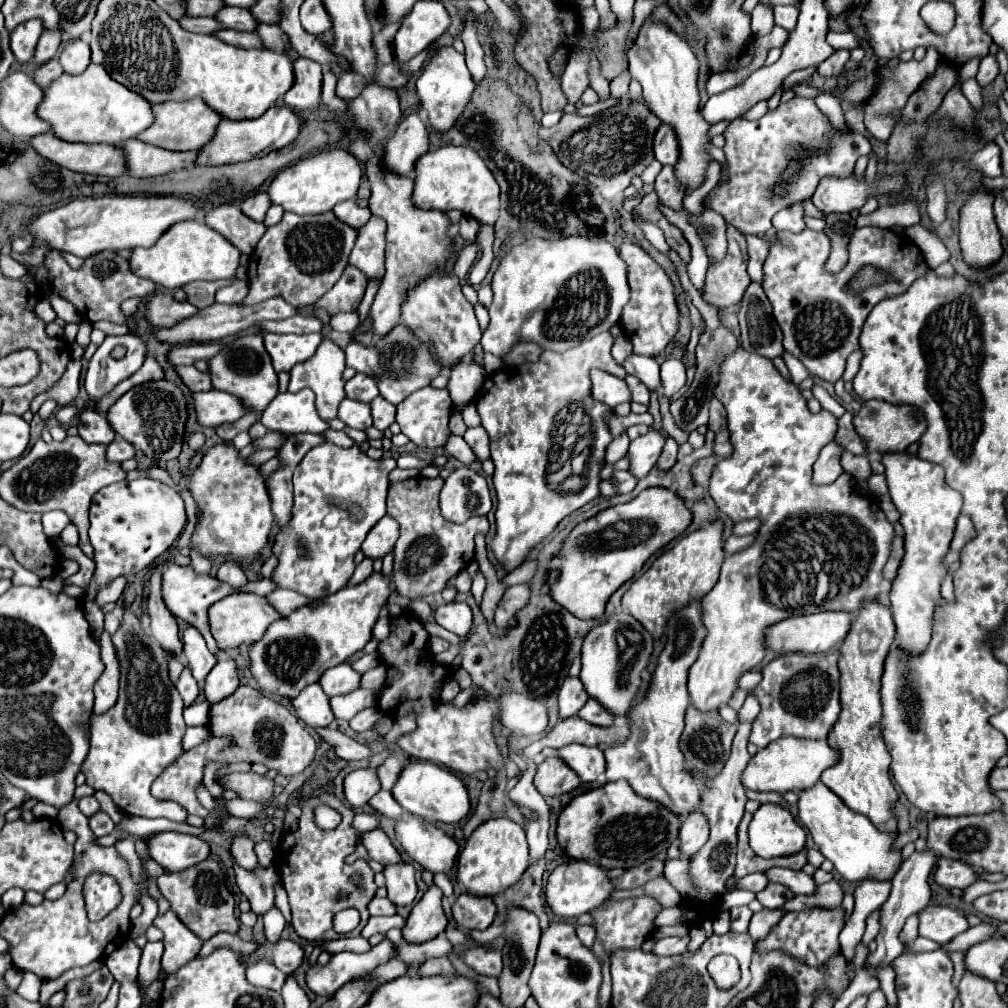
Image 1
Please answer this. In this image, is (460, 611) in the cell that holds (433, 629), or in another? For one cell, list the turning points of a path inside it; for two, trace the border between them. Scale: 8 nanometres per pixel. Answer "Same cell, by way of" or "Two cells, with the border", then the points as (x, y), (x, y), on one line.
Two cells, with the border (436, 622), (443, 628), (447, 629), (449, 632), (452, 632), (453, 634), (456, 634), (457, 636), (463, 638)

